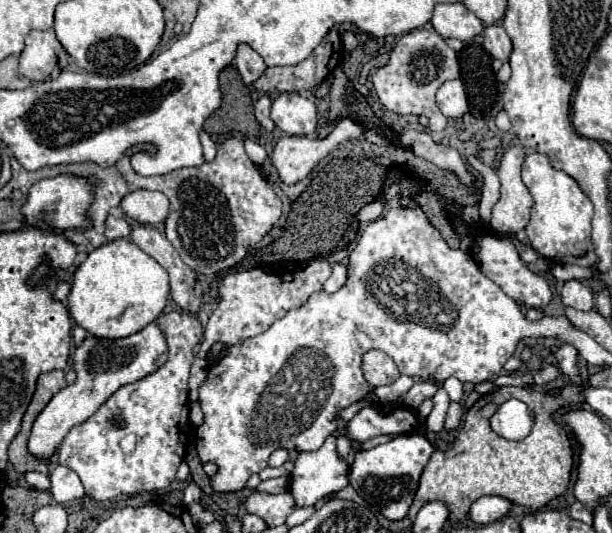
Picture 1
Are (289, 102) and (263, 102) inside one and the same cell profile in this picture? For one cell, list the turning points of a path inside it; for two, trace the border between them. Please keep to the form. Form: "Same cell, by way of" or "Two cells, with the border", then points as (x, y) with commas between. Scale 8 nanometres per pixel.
Two cells, with the border (272, 97), (273, 103), (271, 106), (270, 117), (272, 118), (272, 121), (275, 123), (276, 131)

